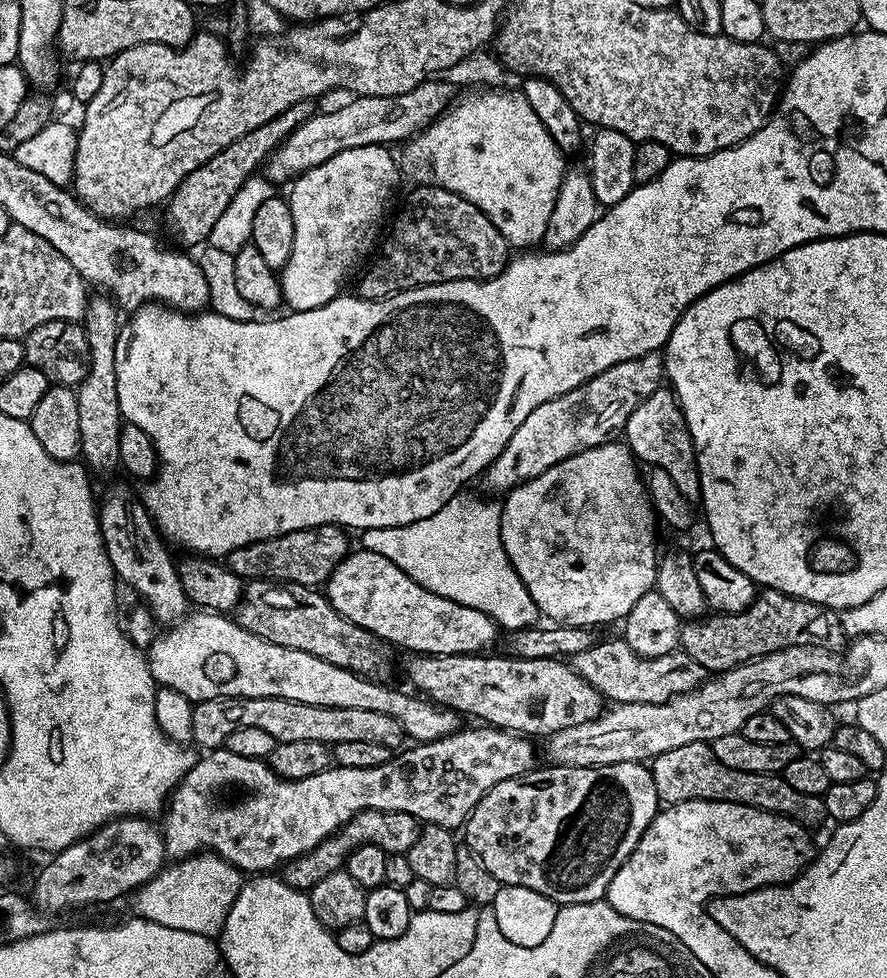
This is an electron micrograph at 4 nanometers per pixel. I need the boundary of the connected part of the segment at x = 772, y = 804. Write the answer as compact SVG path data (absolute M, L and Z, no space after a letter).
M690 742L690 746L677 746L675 750L666 750L650 761L652 777L658 798L665 804L681 804L691 800L721 800L734 802L742 806L754 806L779 816L788 816L804 828L816 830L820 823L828 820L828 811L823 796L801 794L794 790L783 775L750 774L746 770L730 770L714 758L711 743Z

